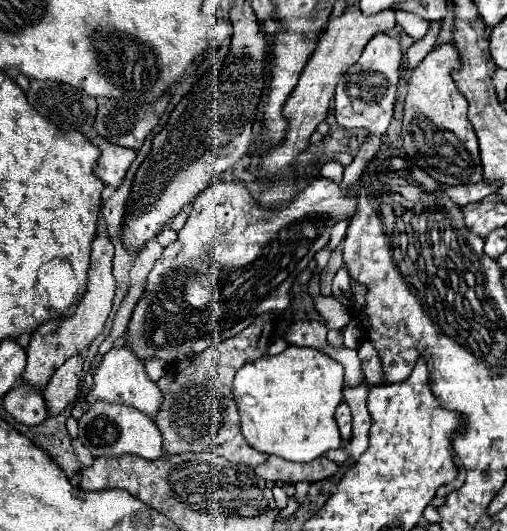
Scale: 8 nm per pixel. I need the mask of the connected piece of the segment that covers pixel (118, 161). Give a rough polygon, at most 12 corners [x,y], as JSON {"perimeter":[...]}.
{"perimeter":[[92,143],[102,151],[94,173],[106,185],[118,187],[136,151],[108,143]]}

